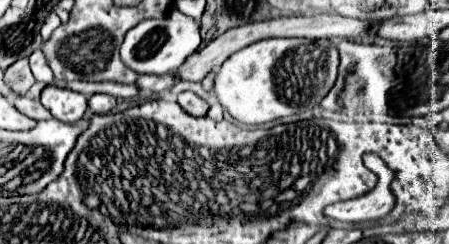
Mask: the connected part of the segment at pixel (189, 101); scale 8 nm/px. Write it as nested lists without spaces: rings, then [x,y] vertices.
[[[189,90],[187,92],[181,92],[177,102],[191,116],[205,116],[207,110],[209,110],[209,104],[203,98],[199,98],[195,92],[189,92]]]

